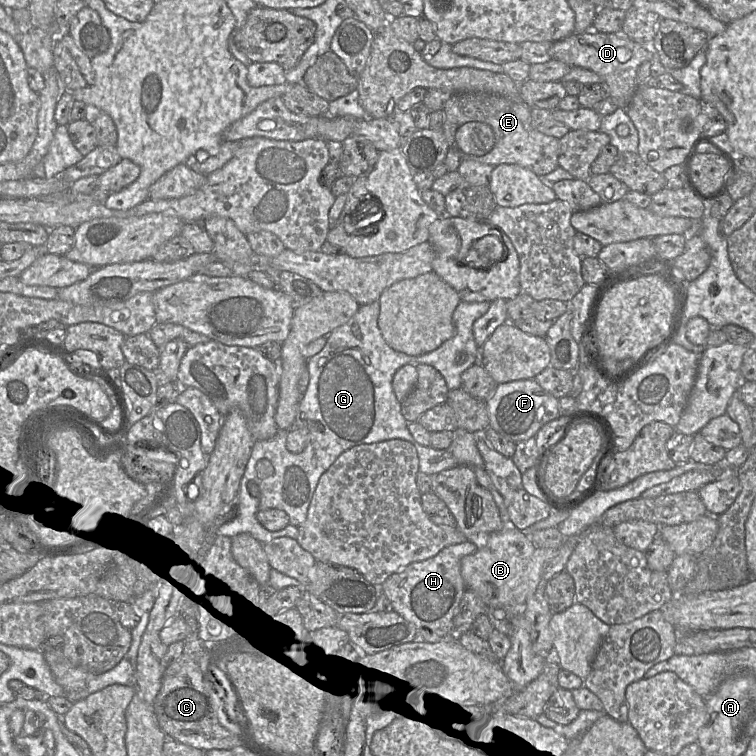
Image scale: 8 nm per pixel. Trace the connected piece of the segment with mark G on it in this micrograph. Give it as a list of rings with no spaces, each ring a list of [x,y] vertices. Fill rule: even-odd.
[[[379,300],[360,305],[357,312],[344,325],[334,329],[323,349],[307,360],[309,383],[298,405],[291,429],[306,430],[308,443],[298,454],[286,448],[288,430],[278,430],[270,439],[255,441],[243,477],[240,481],[236,516],[216,531],[216,535],[234,537],[248,533],[261,544],[273,539],[290,537],[297,540],[298,527],[307,517],[308,508],[322,474],[344,451],[361,444],[373,444],[391,439],[412,443],[417,451],[419,471],[434,476],[456,466],[484,468],[484,460],[477,448],[477,436],[462,428],[453,432],[451,445],[446,449],[422,446],[408,430],[408,422],[401,412],[392,379],[396,371],[406,364],[427,364],[437,369],[450,390],[462,388],[461,375],[473,364],[480,362],[480,348],[473,334],[474,322],[489,309],[491,302],[460,301],[452,320],[456,334],[437,349],[419,356],[410,356],[392,349],[384,340],[378,326]],[[466,353],[467,359],[458,363],[457,357]],[[261,459],[269,460],[274,472],[266,479],[256,475],[256,464]],[[265,509],[280,509],[289,516],[290,524],[282,530],[271,532],[257,520],[257,513]]]

